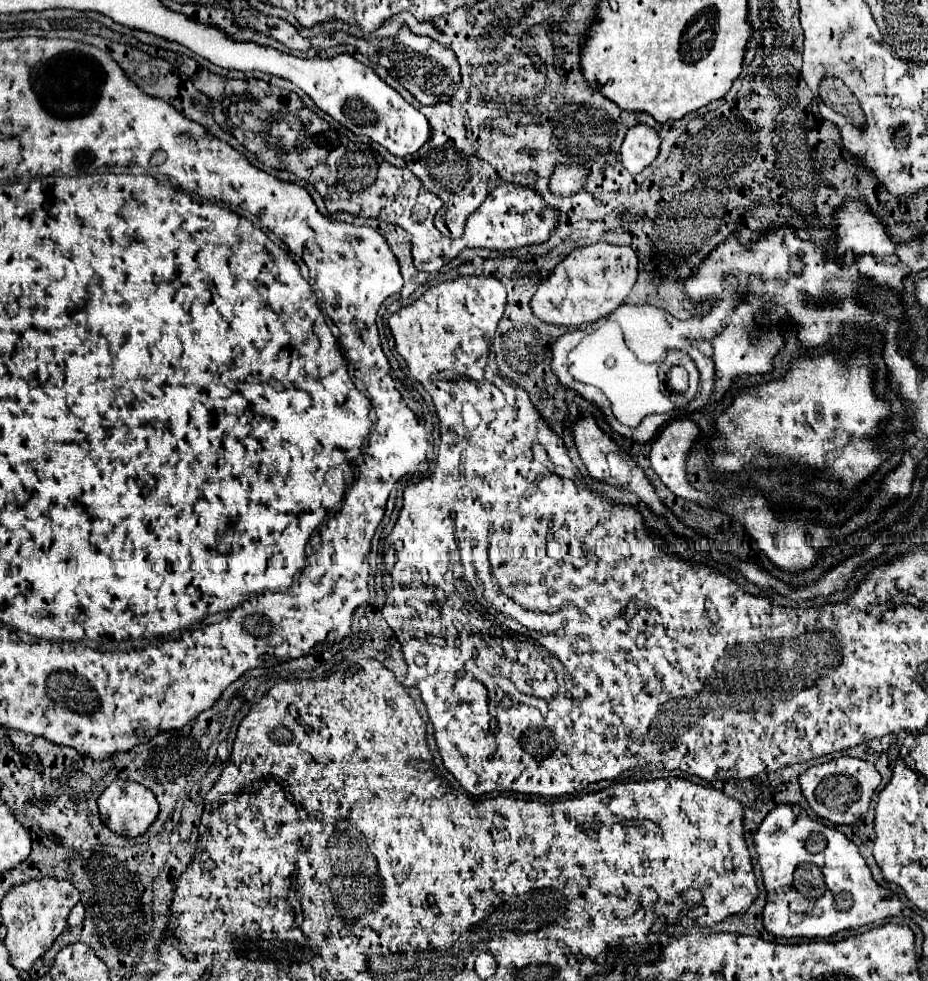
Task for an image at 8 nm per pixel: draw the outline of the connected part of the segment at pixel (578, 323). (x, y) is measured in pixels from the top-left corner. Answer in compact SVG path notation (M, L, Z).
M608 243L578 247L558 263L548 281L540 285L538 293L532 297L532 311L538 319L552 325L564 325L568 329L590 325L624 305L624 299L636 283L636 275L638 257L630 247Z

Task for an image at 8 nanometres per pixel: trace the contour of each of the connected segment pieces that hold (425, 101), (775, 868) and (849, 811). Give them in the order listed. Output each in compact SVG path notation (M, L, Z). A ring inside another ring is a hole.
M404 27L396 37L396 43L392 39L390 41L380 39L374 45L376 45L374 53L382 53L378 55L378 63L384 65L388 73L392 73L392 77L396 77L398 83L402 83L422 105L448 103L452 95L458 91L462 81L460 65L456 61L456 55L448 47L440 45L438 41L430 37L414 35L408 27Z
M782 803L780 807L772 809L754 833L754 847L758 853L758 863L762 867L762 879L766 887L766 907L762 913L762 921L764 921L764 929L776 937L824 939L844 929L856 929L886 917L898 917L904 911L898 895L894 895L890 889L878 885L872 879L872 873L866 861L862 859L858 847L850 839L846 839L844 833L810 819L806 811L796 805ZM790 913L804 913L806 915L804 923L798 923L796 927L788 925Z
M838 757L828 763L814 765L800 775L800 787L814 813L834 825L860 823L868 813L872 795L878 785L880 785L880 773L876 771L876 767L868 761L852 757Z

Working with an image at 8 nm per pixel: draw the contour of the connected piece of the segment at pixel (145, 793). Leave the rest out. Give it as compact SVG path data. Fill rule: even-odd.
M112 783L98 797L100 819L124 837L140 837L158 817L158 803L150 789L138 783Z

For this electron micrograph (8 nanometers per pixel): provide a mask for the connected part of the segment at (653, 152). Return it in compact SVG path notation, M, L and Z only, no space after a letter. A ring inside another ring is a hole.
M644 123L634 125L628 129L620 147L622 165L636 175L656 159L658 147L660 147L660 137L650 125Z

